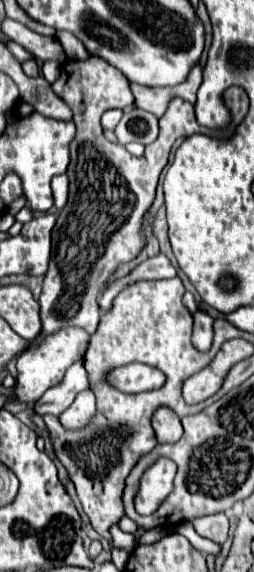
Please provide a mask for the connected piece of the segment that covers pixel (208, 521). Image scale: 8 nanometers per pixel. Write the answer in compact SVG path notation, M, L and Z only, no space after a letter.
M224 513L210 515L210 517L198 517L192 521L192 525L200 537L212 539L220 545L228 539L228 517Z

